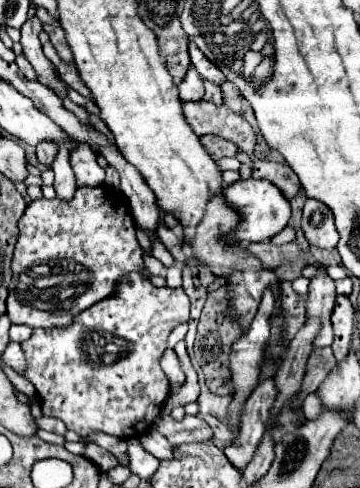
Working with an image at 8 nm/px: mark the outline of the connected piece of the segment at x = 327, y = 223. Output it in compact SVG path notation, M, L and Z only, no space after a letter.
M307 199L303 207L303 219L301 229L309 245L321 247L321 249L335 249L339 241L339 233L333 223L333 213L327 205L315 199Z

